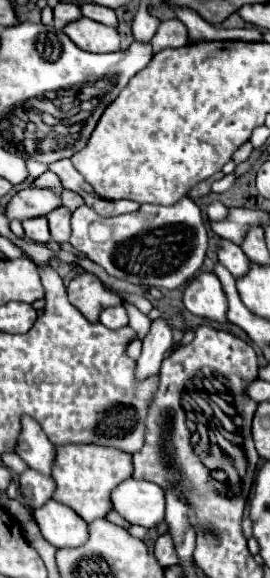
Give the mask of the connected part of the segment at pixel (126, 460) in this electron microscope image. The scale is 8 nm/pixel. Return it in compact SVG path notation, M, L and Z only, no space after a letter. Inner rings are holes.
M68 444L56 446L56 460L52 466L52 478L56 482L54 500L70 506L84 522L104 518L110 506L110 492L120 482L132 476L132 456L120 452L118 448L104 448L100 444Z

